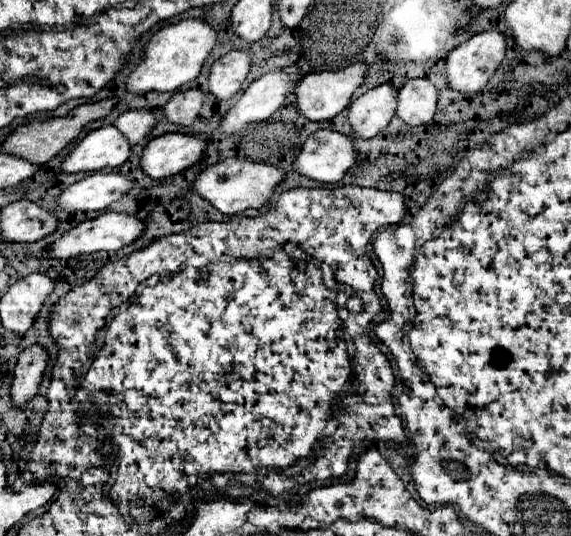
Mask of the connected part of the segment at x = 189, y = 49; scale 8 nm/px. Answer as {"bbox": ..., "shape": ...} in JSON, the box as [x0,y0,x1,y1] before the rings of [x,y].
{"bbox":[125,19,215,95],"shape":[[[185,19],[175,25],[167,25],[147,41],[143,61],[127,77],[125,89],[133,95],[143,95],[147,91],[163,93],[179,89],[201,73],[201,67],[209,57],[213,45],[215,45],[215,31],[203,21]]]}

